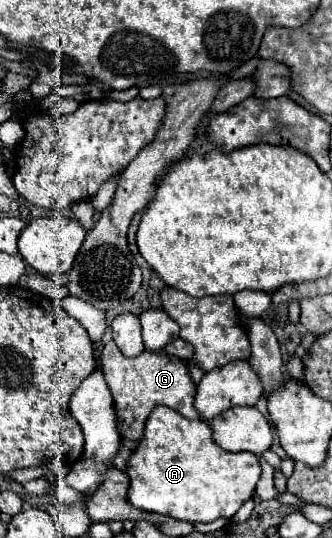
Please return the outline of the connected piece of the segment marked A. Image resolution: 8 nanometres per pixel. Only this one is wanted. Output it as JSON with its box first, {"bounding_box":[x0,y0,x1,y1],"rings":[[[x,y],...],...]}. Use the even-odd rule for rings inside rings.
{"bounding_box":[126,406,260,522],"rings":[[[158,406],[146,420],[146,430],[136,450],[128,458],[126,474],[130,478],[128,500],[140,510],[166,514],[186,522],[214,522],[216,518],[230,518],[254,494],[260,480],[260,464],[254,454],[226,452],[212,440],[212,430],[204,420],[188,420],[168,406]]]}

